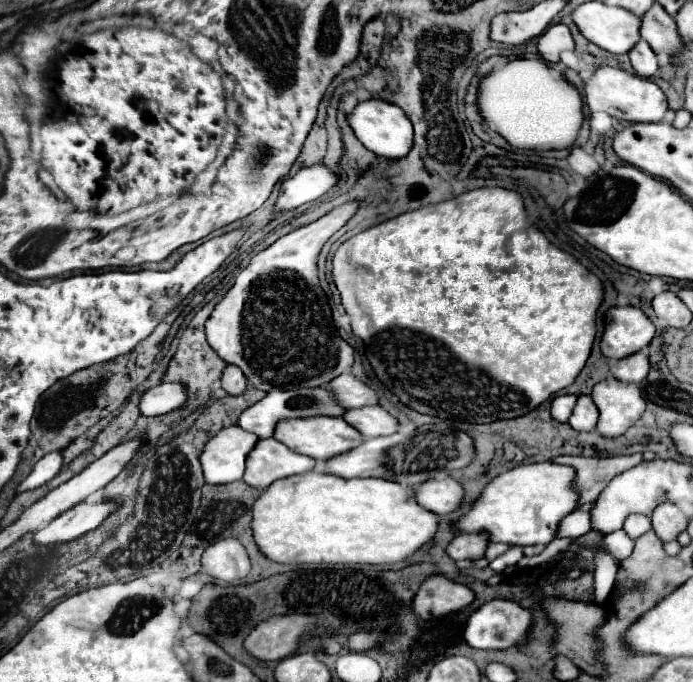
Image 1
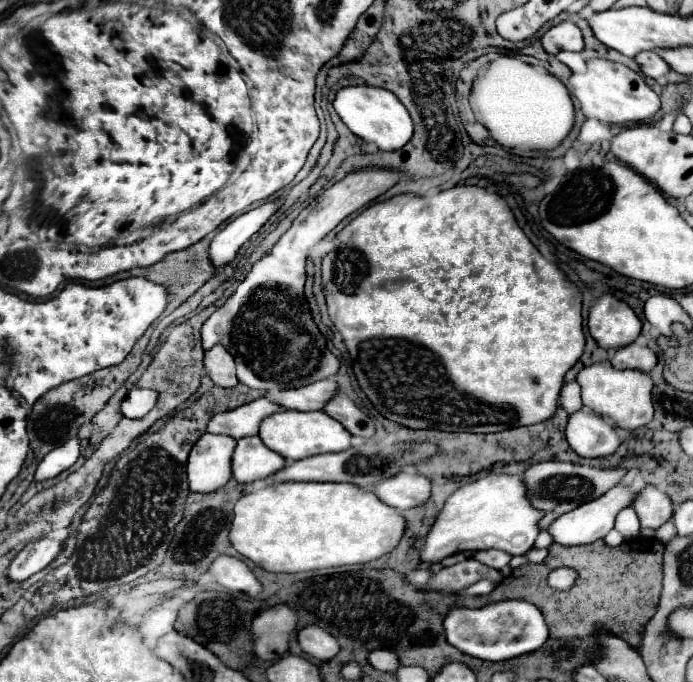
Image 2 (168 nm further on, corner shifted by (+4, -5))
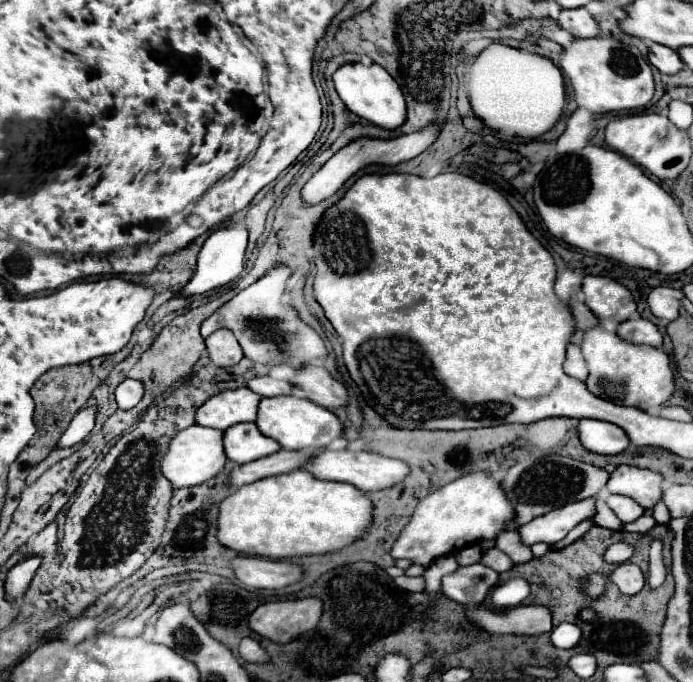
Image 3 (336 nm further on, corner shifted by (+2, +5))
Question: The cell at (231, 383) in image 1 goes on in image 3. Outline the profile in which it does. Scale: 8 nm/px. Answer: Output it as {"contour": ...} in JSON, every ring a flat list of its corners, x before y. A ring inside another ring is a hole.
{"contour":[[225,328,215,330,205,340,205,344,207,344,207,352,209,352,211,362,219,368,231,368,243,358,241,346,231,330,225,330]]}

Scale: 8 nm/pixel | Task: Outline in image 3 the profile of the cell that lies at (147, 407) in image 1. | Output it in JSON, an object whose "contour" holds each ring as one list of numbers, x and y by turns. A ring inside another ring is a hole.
{"contour":[[127,378,127,380,123,380,123,382,117,386,117,390,115,390,115,400,117,400,117,404,119,404,121,410,131,410,131,408,137,406,137,402,141,402,143,392,145,392,145,390,143,390,143,384,141,384,139,380]]}

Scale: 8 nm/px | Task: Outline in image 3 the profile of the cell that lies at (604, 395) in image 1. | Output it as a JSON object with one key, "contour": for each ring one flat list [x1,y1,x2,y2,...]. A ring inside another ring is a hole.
{"contour":[[595,326,585,332,581,352,589,368,589,378,585,384,589,392,603,400,649,410,667,402,669,394,673,394,673,370,669,356,661,348,633,346,621,342,621,338,617,338,613,332,607,332,603,326]]}

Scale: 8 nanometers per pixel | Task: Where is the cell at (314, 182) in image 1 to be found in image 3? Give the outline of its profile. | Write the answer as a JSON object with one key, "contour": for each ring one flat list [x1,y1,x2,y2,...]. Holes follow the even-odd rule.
{"contour":[[245,222,239,224,227,224,227,226,219,226,215,232,211,232,211,236,205,240,199,258,197,258,197,272,191,278,191,282,181,290,183,296,191,296,191,294,203,294,207,290,219,288,231,280,235,280,241,270,243,270,243,258,245,258,245,248,247,248,247,238,249,238,249,230,245,226]]}

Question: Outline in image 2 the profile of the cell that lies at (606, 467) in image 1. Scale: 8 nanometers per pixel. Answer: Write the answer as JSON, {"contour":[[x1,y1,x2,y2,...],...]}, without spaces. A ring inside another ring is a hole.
{"contour":[[551,460,551,462,539,462,539,464,529,466,523,474,523,482,525,482,527,498,529,498,531,506,535,506,543,512,543,518,539,520,539,528,545,530,557,516,561,516,565,512,571,512,573,508,603,496,607,490,617,486,623,476,625,476,625,470,621,470,621,468,601,470,601,468]]}

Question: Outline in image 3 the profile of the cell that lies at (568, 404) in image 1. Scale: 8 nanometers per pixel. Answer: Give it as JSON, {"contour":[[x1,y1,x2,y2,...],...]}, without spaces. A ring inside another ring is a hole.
{"contour":[[575,344,567,346,567,360,565,360,563,370,571,378,577,378,581,382,587,380,587,366,585,366,585,360,581,356,581,348,579,346,575,346]]}

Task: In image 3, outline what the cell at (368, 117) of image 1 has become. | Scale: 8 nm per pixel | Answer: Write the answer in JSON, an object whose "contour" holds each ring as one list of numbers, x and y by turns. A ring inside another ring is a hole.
{"contour":[[361,62,345,64,333,74,333,82,335,82,339,98,355,116,359,116,375,126,381,126,385,130,395,130,407,120,407,104,401,94,401,88,389,76,389,72,385,72,381,66,377,66,377,64,363,66]]}

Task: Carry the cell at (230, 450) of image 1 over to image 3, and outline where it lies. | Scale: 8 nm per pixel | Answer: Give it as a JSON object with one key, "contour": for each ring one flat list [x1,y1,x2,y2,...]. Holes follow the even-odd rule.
{"contour":[[195,424,181,430,171,440,169,454,161,462,161,472,165,474,165,478,169,478,169,482,173,482,175,488,187,488,215,478,225,468,225,464,227,464,227,456,223,450,223,432]]}

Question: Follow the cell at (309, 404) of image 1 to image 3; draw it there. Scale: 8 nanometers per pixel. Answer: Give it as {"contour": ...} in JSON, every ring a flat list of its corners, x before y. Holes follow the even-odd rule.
{"contour":[[247,388,225,390,197,410,197,424,227,430,241,422,255,422,261,398,263,396]]}

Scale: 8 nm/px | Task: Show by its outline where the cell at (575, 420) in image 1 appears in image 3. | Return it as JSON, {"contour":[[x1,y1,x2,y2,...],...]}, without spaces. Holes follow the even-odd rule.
{"contour":[[579,420,581,446,597,454,621,454,629,446,629,438,617,424,605,420]]}

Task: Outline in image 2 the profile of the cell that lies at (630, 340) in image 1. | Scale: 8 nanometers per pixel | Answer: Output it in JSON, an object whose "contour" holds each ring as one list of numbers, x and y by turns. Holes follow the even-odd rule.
{"contour":[[603,294,593,302,587,326,589,334,605,350,627,346,641,332,641,322,635,312,613,294]]}

